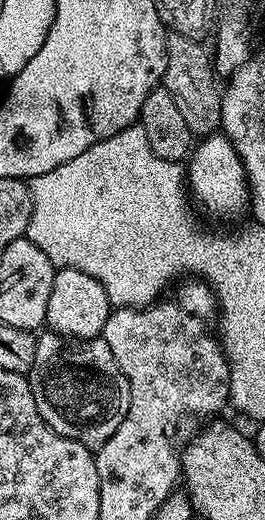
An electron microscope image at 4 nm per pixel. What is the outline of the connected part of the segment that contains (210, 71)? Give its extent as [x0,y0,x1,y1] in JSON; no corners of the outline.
[162,32,222,137]

